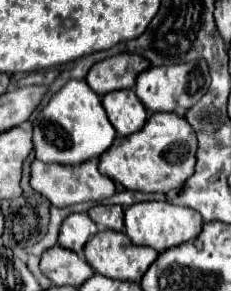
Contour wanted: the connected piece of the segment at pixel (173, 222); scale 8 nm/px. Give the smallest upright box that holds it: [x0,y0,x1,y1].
[124,202,204,252]

